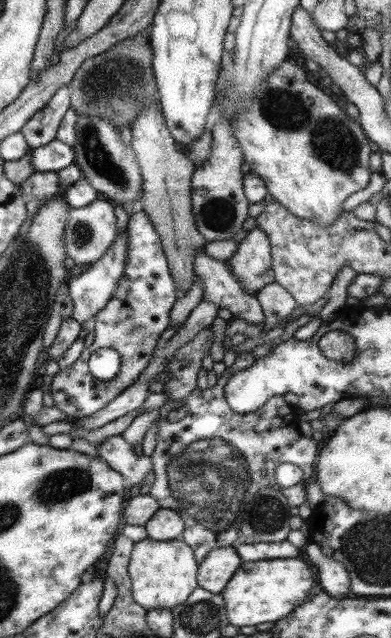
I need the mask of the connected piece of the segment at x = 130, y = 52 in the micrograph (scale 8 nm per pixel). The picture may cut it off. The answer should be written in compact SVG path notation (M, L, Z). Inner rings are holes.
M136 35L118 41L108 50L96 54L78 66L73 80L68 85L70 106L75 114L106 118L114 124L114 128L129 126L134 120L136 110L152 98L154 104L159 104L156 94L155 77L151 68L152 51L149 45L149 35Z

